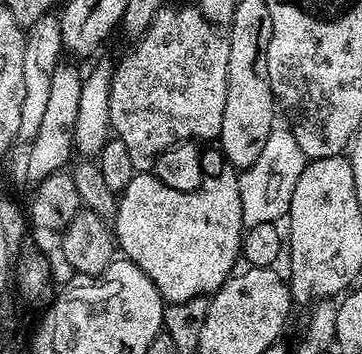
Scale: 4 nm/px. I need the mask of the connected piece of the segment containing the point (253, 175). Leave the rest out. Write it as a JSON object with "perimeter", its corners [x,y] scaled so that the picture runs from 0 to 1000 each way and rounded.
{"perimeter":[[[760,362],[751,370],[707,463],[657,494],[671,641],[688,644],[732,627],[765,630],[768,616],[787,619],[798,607],[807,542],[818,542],[818,508],[829,508],[829,486],[840,486],[848,455],[840,429],[829,429],[829,407],[818,407],[818,384],[807,384],[798,362]]]}

